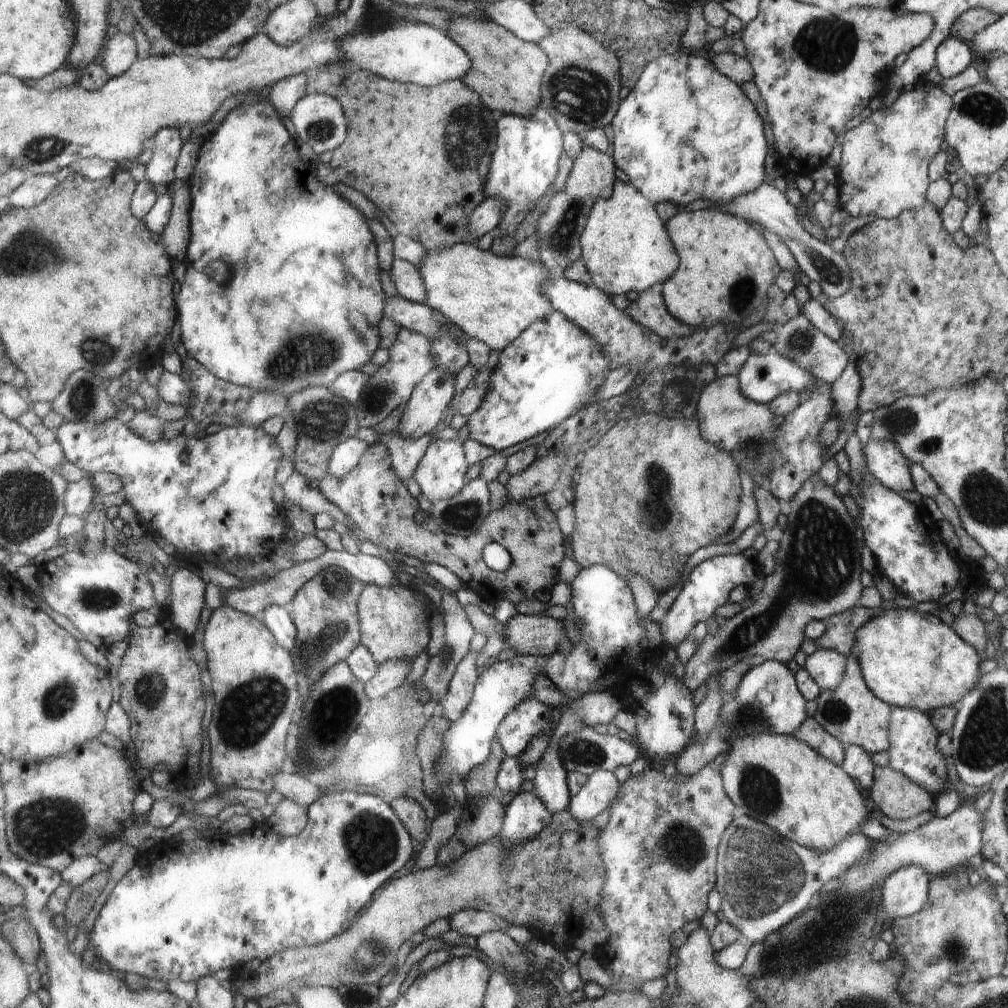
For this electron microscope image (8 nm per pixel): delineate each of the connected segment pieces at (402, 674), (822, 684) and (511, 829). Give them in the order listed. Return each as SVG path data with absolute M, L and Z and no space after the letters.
M406 659L388 660L377 665L376 674L365 683L367 698L384 698L390 691L408 683L412 665L413 662Z
M818 649L806 659L805 669L820 690L834 690L845 675L847 658L832 649Z
M519 792L505 808L498 838L507 845L536 839L552 819L550 808L536 792Z

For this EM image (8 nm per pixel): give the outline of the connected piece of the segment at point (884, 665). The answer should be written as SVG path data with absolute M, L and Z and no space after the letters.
M890 609L876 615L855 633L856 655L861 664L865 683L875 696L886 704L897 707L910 707L928 714L942 707L958 708L960 700L977 688L982 680L980 674L980 654L970 643L951 626L942 624L935 614L920 614L917 609Z

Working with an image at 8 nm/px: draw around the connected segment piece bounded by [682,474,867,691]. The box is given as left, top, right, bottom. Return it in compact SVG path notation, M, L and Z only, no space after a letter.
M818 474L806 481L796 496L790 501L790 512L787 515L788 524L779 540L780 548L776 556L776 565L772 574L765 576L761 591L754 597L754 602L733 618L720 619L719 629L708 633L695 653L685 664L683 680L690 690L704 686L714 675L725 671L741 660L753 656L780 661L786 664L800 650L805 642L805 631L811 621L822 621L833 614L846 612L848 608L858 605L862 584L862 550L865 540L862 540L862 530L856 526L854 518L848 514L842 498L834 492L834 486L826 484Z

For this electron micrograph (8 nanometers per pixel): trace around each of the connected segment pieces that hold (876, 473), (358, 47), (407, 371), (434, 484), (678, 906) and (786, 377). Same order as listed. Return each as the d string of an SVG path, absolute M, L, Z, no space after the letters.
M870 437L864 451L867 470L886 488L894 492L914 490L910 472L912 464L896 442Z
M400 21L373 31L362 31L340 39L338 57L362 70L390 80L436 86L446 80L460 80L472 71L468 53L446 31L420 21Z
M401 328L394 344L388 349L389 358L378 367L374 375L367 378L364 391L357 400L357 419L361 427L374 429L400 405L406 405L412 398L416 386L436 366L432 352L432 340L422 333Z
M436 439L427 446L414 473L422 495L432 502L458 495L465 486L464 472L468 468L460 442Z
M729 750L722 752L710 761L700 772L693 777L683 777L677 772L674 778L665 777L663 772L656 766L648 765L642 774L631 776L631 780L621 785L619 793L622 794L620 801L610 807L610 819L601 832L601 840L599 841L599 851L605 863L605 868L610 868L610 884L606 884L606 904L602 904L602 918L606 922L606 926L610 928L610 948L614 959L606 969L612 971L613 977L617 980L615 987L608 987L612 991L632 991L639 990L639 984L642 981L654 980L664 977L668 970L668 956L672 956L672 946L670 946L670 937L674 931L680 930L684 926L684 922L696 922L705 915L706 898L708 892L714 888L716 882L716 874L714 874L714 866L716 862L716 848L721 843L723 832L730 826L732 816L734 816L734 808L737 806L733 803L724 787L724 777L722 777L721 768L725 764L725 760L729 758Z
M771 349L768 354L751 355L742 365L737 374L740 379L741 391L750 400L768 404L785 392L797 392L798 394L805 391L806 387L813 385L816 379L801 366L797 365L789 357L782 356L778 351Z

